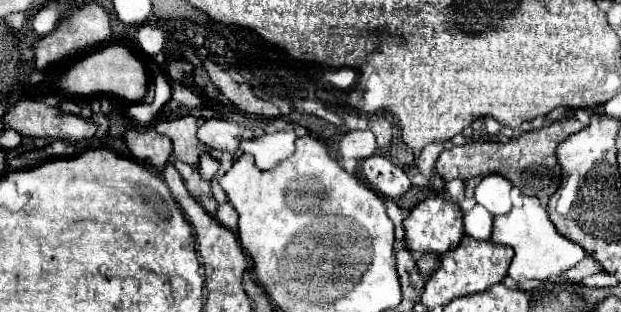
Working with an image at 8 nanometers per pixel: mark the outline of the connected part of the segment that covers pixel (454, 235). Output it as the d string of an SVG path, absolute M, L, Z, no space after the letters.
M444 196L426 198L424 202L416 204L410 210L408 218L404 220L404 228L406 228L404 242L408 250L444 254L446 250L452 250L454 246L458 246L458 242L464 236L464 212L458 204L454 204L452 200L446 200Z

